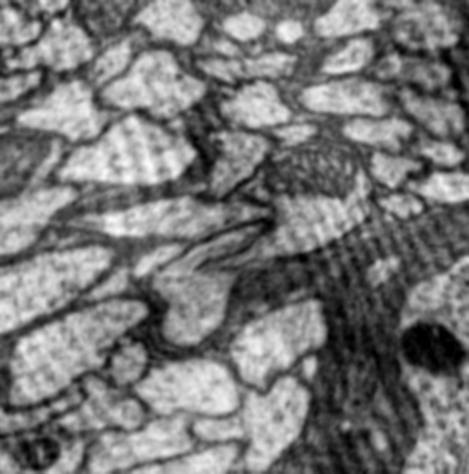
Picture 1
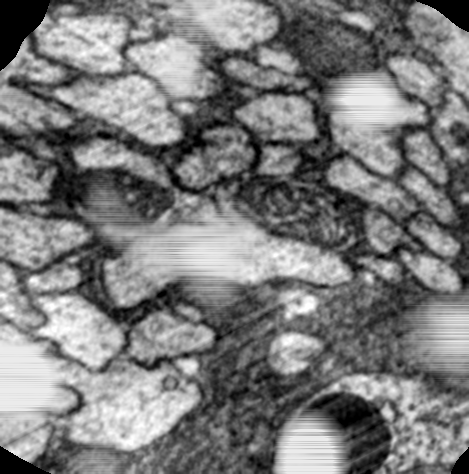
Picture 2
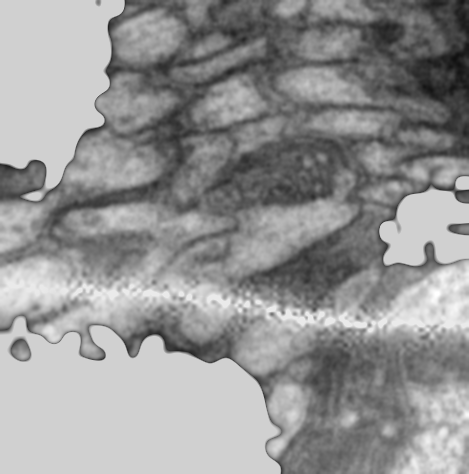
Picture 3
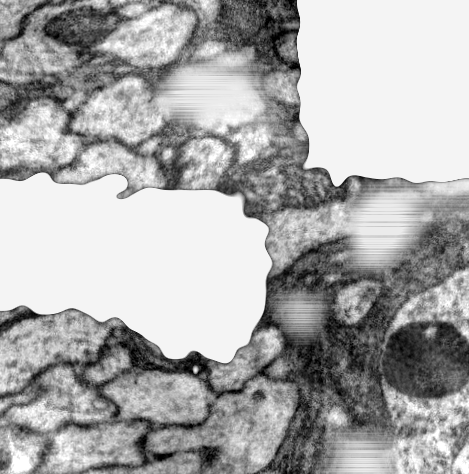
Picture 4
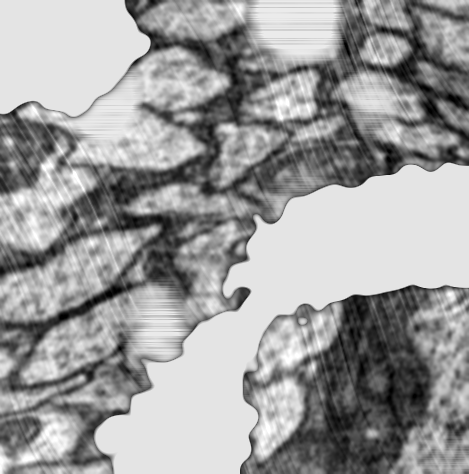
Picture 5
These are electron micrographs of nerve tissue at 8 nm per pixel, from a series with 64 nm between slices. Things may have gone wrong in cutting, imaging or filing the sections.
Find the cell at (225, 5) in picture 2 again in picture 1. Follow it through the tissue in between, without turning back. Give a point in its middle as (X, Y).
(178, 20)

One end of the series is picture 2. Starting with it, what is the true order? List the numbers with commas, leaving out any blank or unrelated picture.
2, 4, 3, 1, 5

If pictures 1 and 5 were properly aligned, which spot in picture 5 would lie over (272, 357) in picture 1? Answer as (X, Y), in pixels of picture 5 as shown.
(266, 362)

